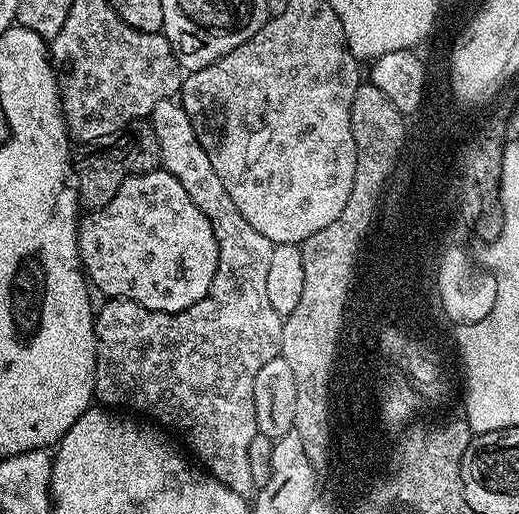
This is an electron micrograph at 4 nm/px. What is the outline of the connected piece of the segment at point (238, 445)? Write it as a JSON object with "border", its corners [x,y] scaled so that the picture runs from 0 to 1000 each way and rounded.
{"border":[[[339,193],[299,204],[291,239],[306,267],[310,327],[353,354],[353,370],[368,377],[368,393],[399,416],[399,432],[407,432],[407,447],[414,447],[422,518],[403,570],[376,588],[376,595],[360,595],[360,603],[301,607],[268,595],[258,584],[204,582],[202,593],[185,609],[179,632],[187,652],[179,759],[197,788],[224,790],[233,798],[256,792],[260,800],[274,802],[264,804],[274,811],[308,821],[320,835],[335,833],[364,862],[362,877],[382,887],[378,893],[391,905],[393,916],[430,938],[430,946],[453,953],[453,961],[480,969],[489,963],[491,944],[476,875],[484,875],[484,852],[499,846],[487,772],[491,728],[499,728],[503,714],[522,704],[522,696],[530,696],[541,681],[545,619],[530,611],[514,580],[514,525],[530,479],[507,463],[507,455],[499,455],[499,447],[491,447],[491,440],[484,440],[461,409],[453,409],[445,377],[430,370],[422,339],[414,339],[414,323],[407,323],[407,307],[399,307],[399,292],[391,292],[391,284],[383,284],[383,268],[376,268],[368,230],[360,230]]]}

